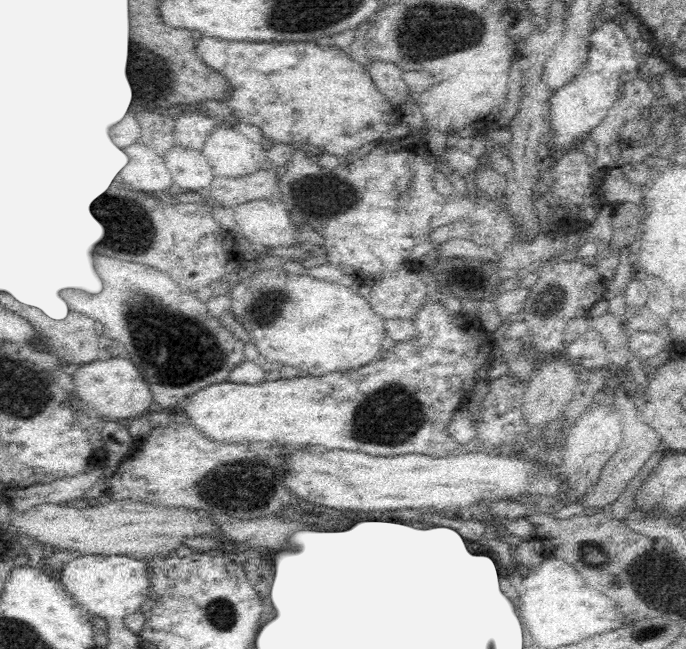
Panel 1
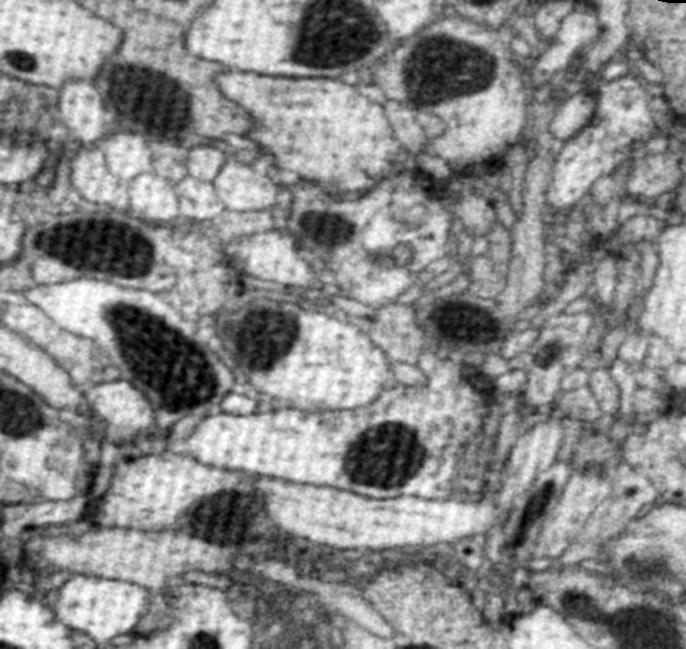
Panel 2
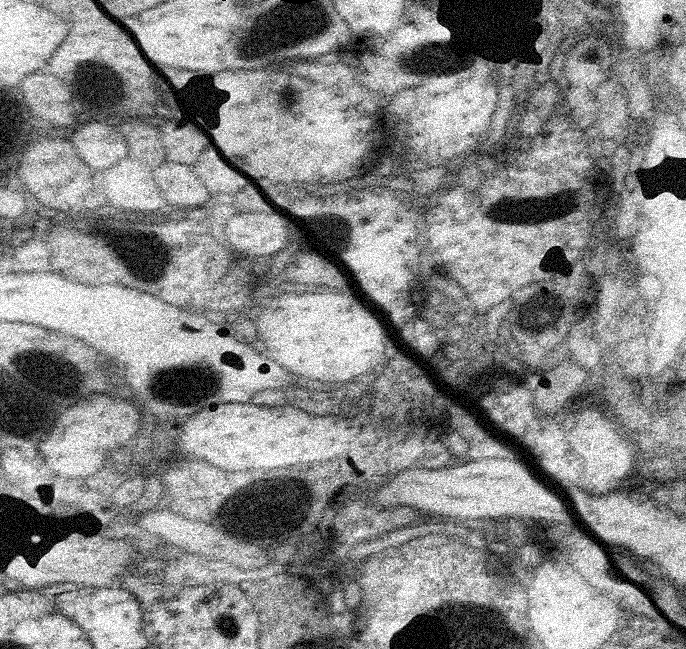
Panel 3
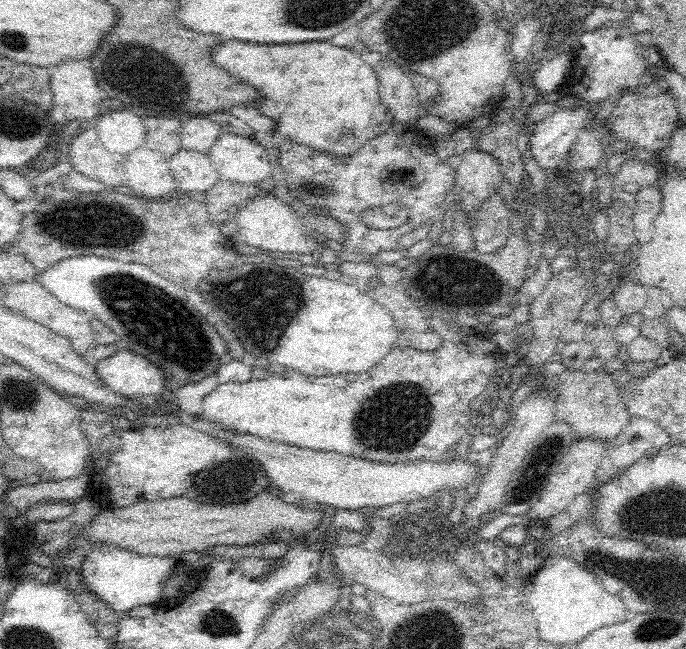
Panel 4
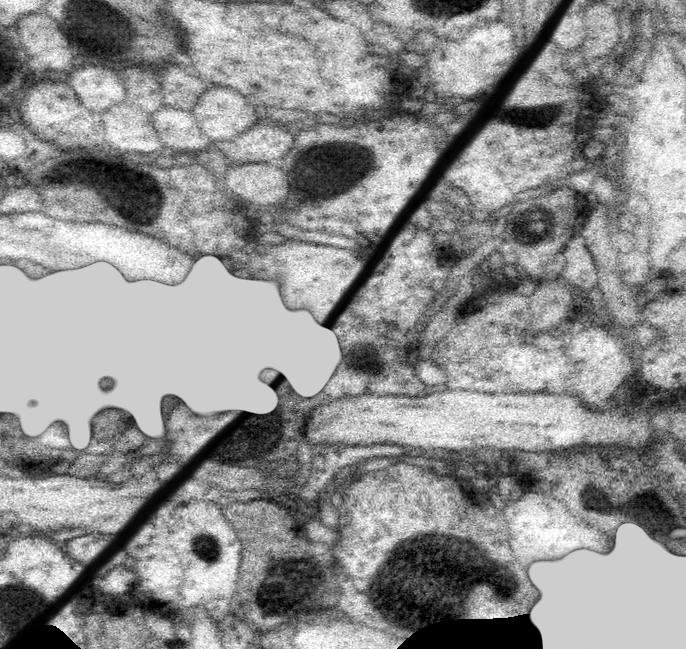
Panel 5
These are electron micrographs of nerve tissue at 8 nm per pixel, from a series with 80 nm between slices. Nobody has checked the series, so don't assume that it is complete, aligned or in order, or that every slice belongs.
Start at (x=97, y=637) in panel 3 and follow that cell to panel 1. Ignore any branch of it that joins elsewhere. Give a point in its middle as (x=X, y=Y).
(x=112, y=588)

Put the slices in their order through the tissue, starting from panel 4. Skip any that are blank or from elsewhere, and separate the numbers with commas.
4, 2, 1, 5, 3

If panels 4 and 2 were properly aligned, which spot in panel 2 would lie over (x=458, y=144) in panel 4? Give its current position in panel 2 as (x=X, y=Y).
(x=466, y=188)

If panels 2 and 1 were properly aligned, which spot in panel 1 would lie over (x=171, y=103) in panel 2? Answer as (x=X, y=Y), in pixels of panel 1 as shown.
(x=159, y=75)

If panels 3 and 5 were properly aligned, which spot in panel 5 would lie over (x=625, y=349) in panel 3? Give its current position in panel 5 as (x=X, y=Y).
(x=622, y=257)

